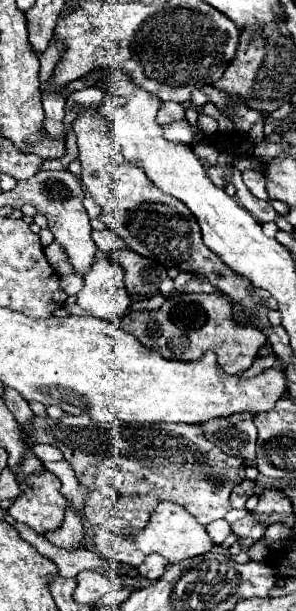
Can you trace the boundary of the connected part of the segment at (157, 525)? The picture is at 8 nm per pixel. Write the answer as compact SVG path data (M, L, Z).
M161 501L159 507L155 507L155 511L151 513L147 525L139 531L135 531L133 535L129 535L135 543L135 547L139 551L143 551L145 555L151 555L151 553L159 553L163 555L169 563L181 563L189 557L197 557L197 555L203 555L207 551L211 551L213 547L213 541L207 533L207 529L197 523L197 519L185 511L185 507L173 503L173 501Z

